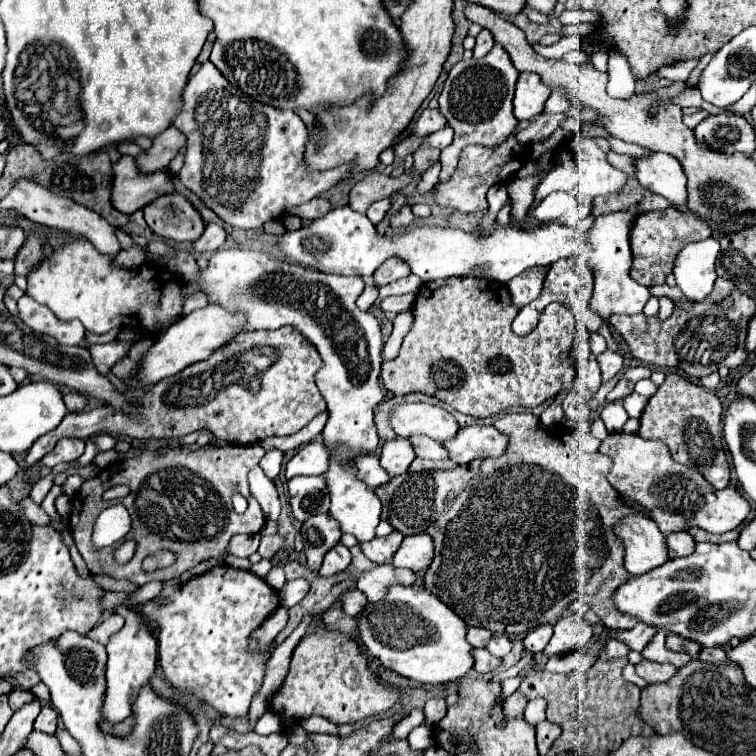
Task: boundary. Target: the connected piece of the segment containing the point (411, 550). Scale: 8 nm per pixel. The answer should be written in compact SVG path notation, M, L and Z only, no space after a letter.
M414 534L404 538L400 550L394 554L392 564L396 568L408 568L408 570L426 570L434 556L434 542L428 534Z

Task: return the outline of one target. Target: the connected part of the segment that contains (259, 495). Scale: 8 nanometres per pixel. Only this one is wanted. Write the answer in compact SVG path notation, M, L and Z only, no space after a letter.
M256 466L254 472L250 472L250 494L258 500L268 520L278 520L282 508L278 500L278 490L274 482L262 472L260 466Z

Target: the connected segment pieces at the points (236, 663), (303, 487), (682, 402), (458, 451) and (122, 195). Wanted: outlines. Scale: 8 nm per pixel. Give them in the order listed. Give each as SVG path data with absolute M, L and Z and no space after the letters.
M220 564L186 582L178 578L162 582L162 592L154 600L140 606L140 616L144 616L146 622L156 622L160 666L168 684L196 696L204 704L218 710L222 716L244 718L250 710L252 698L262 688L266 664L274 650L272 642L266 650L250 652L250 638L258 628L262 628L262 624L268 620L268 616L274 614L278 606L280 592L272 590L262 578L248 570L236 570L228 564Z
M296 476L288 480L288 492L292 514L300 522L314 514L326 514L330 508L330 492L326 492L322 476Z
M676 372L666 374L664 384L648 400L642 412L638 436L646 440L662 440L676 462L698 468L714 488L728 486L730 466L722 448L722 402L704 386L694 384Z
M468 426L460 428L456 438L444 442L450 452L450 460L456 464L470 464L472 460L496 458L506 452L508 438L492 426Z
M122 156L114 164L112 204L124 214L132 214L148 206L154 198L172 192L174 192L172 176L166 170L144 174L138 170L134 156Z

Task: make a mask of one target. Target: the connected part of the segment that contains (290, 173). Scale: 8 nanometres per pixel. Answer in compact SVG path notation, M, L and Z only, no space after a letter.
M208 60L200 66L200 70L190 76L188 86L184 90L184 106L176 116L174 126L186 132L186 162L178 172L180 182L192 190L218 218L226 224L240 230L258 230L270 220L286 222L290 210L302 206L320 194L332 190L342 182L346 172L352 170L352 164L340 164L332 170L316 170L310 172L304 160L304 146L308 140L308 130L298 114L292 110L276 110L266 104L254 102L246 94L238 92L224 76L214 68Z

